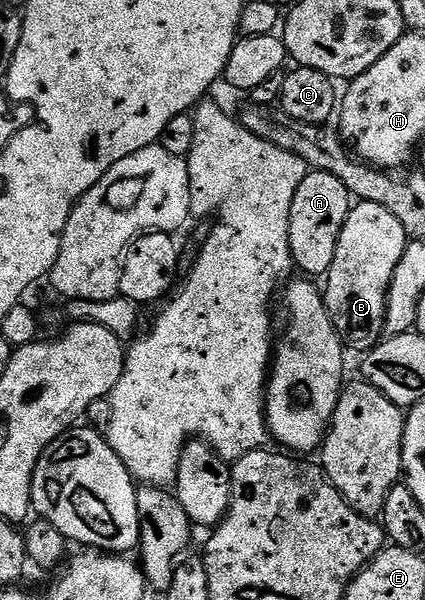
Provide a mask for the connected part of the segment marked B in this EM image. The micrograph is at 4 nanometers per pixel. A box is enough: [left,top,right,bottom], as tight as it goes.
[324,202,408,353]

